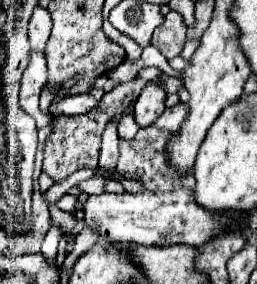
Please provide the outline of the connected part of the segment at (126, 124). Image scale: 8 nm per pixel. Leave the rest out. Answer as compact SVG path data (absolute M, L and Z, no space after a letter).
M132 113L124 115L124 117L120 119L120 123L118 123L119 137L121 139L131 140L134 138L137 132L138 132L138 125L136 125L136 121L134 121Z

